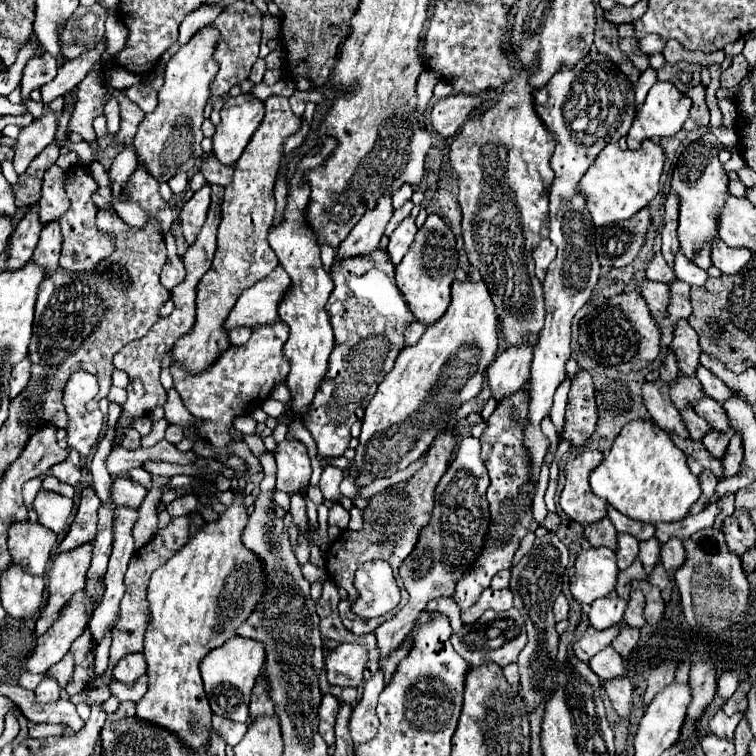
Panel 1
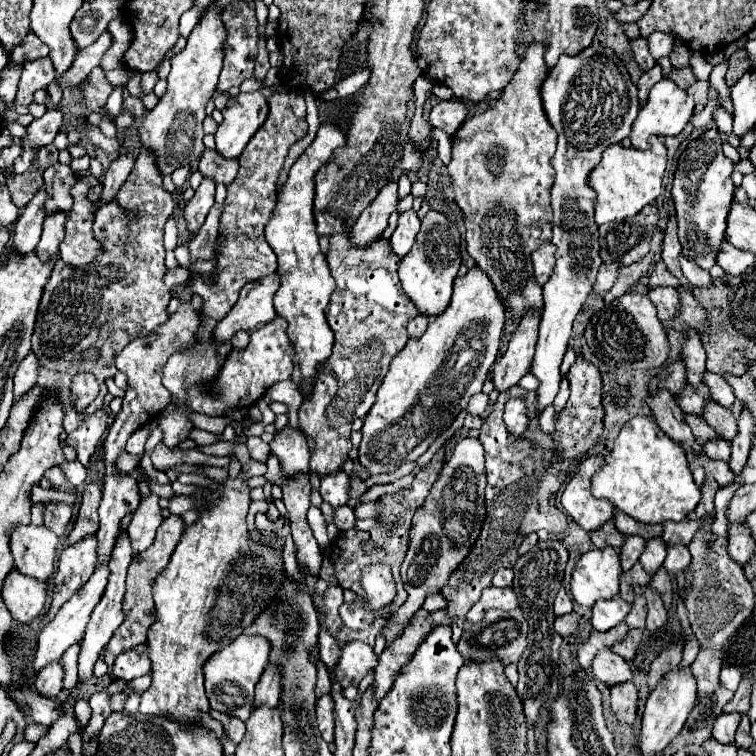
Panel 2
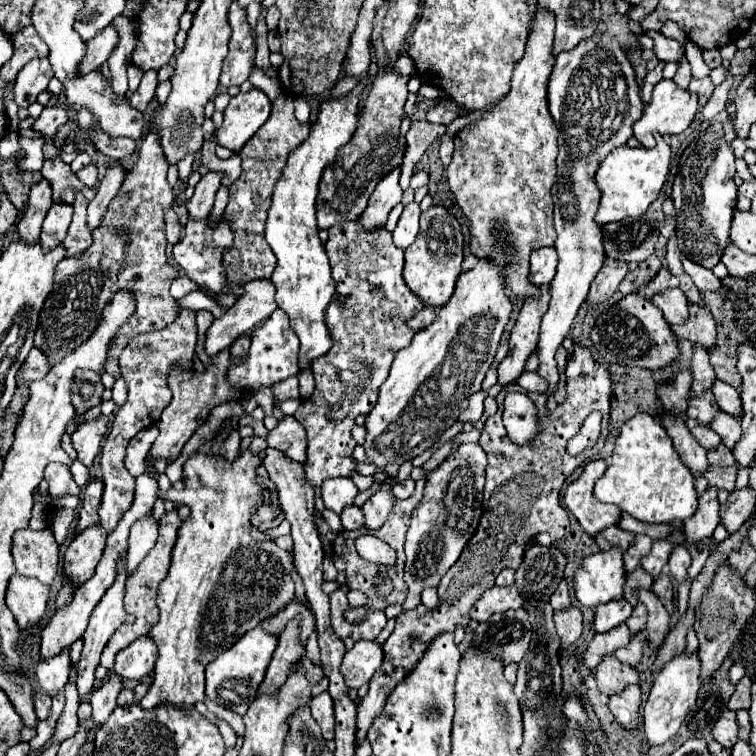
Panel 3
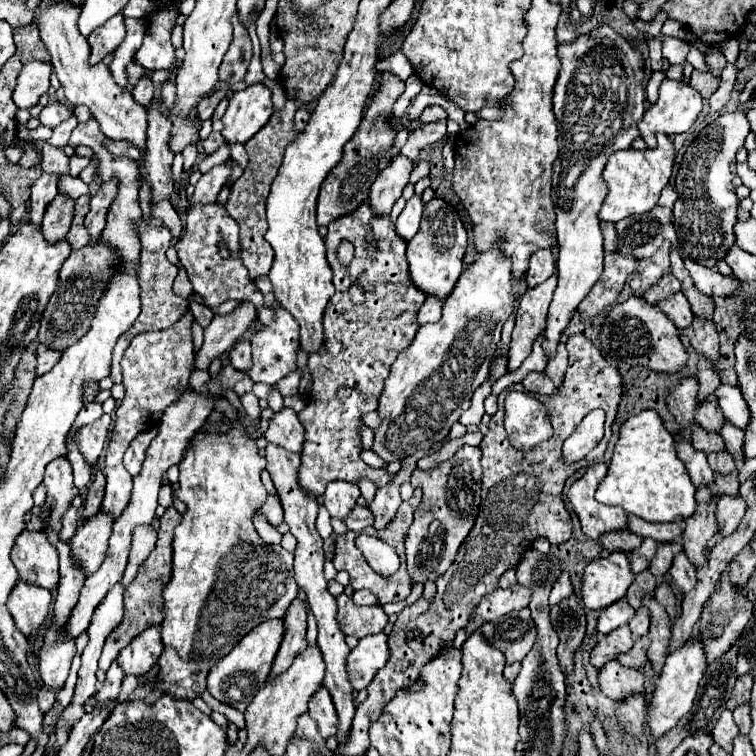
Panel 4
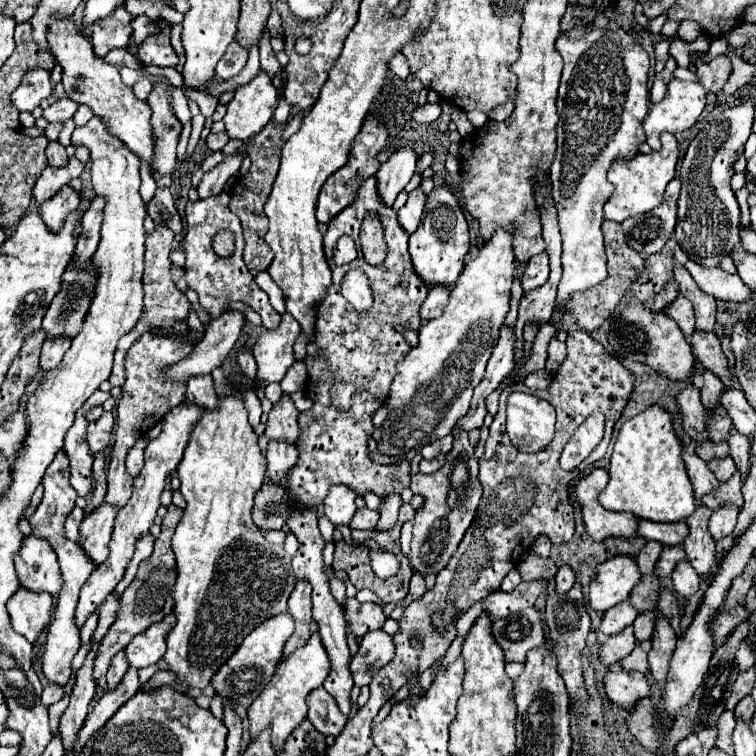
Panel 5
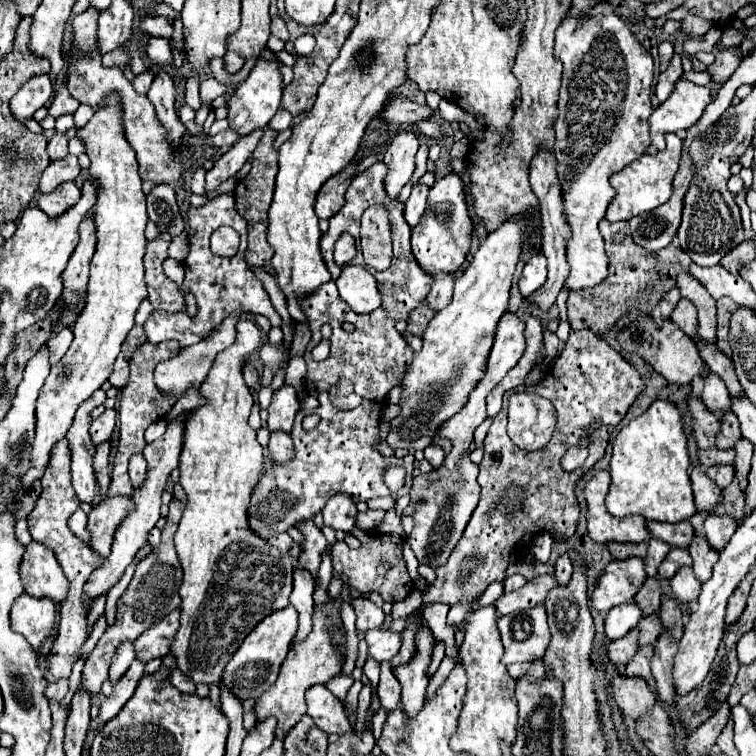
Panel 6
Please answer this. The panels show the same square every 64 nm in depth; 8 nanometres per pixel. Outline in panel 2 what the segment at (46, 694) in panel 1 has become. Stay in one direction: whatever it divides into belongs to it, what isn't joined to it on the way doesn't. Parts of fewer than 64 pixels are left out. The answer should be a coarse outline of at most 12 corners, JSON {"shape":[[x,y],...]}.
{"shape":[[50,662],[36,674],[36,690],[48,698],[62,692],[64,668]]}

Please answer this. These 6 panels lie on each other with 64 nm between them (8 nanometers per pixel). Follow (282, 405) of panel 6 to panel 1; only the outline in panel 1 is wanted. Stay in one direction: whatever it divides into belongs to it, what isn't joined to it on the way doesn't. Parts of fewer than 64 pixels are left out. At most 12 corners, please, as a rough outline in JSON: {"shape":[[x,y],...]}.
{"shape":[[300,440],[276,446],[276,488],[306,492],[312,474]]}

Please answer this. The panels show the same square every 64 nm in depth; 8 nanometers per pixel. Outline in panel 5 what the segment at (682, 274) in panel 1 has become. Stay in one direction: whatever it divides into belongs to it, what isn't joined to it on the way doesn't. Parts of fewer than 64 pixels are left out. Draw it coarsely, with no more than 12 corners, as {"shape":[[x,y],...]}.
{"shape":[[688,262],[696,284],[716,300],[746,302],[752,290],[737,273]]}

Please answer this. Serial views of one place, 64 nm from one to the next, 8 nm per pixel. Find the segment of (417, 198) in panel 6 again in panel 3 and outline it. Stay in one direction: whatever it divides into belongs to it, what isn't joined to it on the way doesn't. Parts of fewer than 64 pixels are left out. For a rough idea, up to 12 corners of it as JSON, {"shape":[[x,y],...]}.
{"shape":[[410,202],[392,232],[398,248],[408,248],[418,234],[420,206]]}

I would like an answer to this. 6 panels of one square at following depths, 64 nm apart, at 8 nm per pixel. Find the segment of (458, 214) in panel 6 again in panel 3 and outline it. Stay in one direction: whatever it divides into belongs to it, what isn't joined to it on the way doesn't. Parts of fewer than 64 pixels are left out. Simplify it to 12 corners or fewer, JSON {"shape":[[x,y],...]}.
{"shape":[[432,204],[406,248],[404,280],[444,306],[464,258],[456,216]]}

